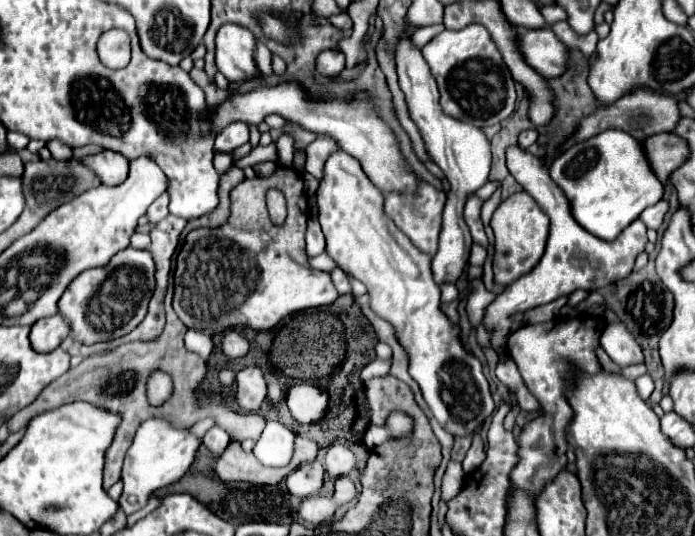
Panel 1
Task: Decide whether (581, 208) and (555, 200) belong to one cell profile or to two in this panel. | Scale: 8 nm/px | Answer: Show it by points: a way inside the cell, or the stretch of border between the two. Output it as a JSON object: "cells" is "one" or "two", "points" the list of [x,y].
{"cells":"two","points":[[549,166],[551,180],[555,180],[556,185],[559,185],[564,190],[566,197],[570,200],[574,219],[592,235],[606,240]]}

